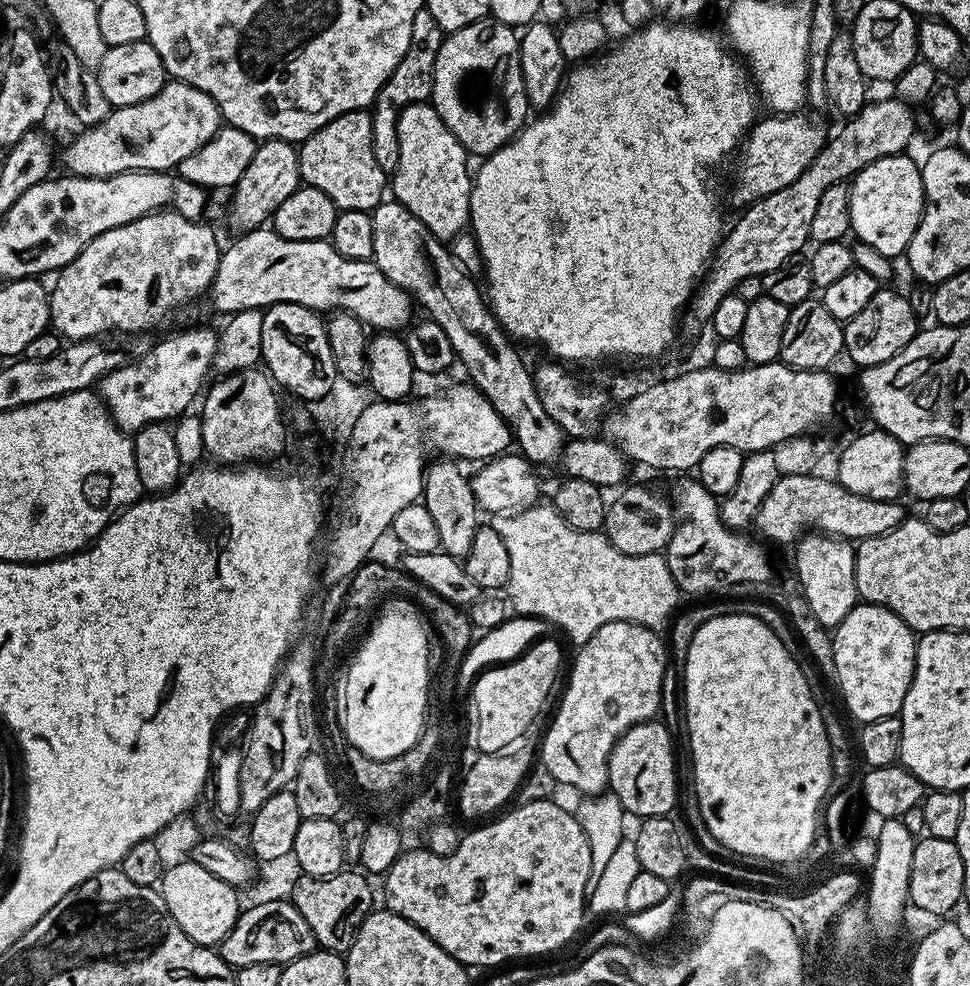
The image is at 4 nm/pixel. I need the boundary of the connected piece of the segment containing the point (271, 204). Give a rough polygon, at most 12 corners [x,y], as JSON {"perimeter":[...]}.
{"perimeter":[[287,140],[257,143],[230,192],[228,228],[265,227],[301,187]]}

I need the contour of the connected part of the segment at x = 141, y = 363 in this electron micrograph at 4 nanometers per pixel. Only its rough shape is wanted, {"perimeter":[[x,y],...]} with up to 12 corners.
{"perimeter":[[217,333],[155,341],[98,381],[135,434],[185,415],[213,371]]}

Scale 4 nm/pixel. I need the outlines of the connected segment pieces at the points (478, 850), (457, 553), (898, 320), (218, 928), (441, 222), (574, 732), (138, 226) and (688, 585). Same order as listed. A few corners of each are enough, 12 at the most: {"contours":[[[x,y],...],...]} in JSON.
{"contours":[[[552,800],[401,851],[387,911],[465,966],[566,947],[590,842]],[[450,458],[425,471],[422,502],[441,551],[462,560],[480,527],[471,481]],[[884,286],[844,324],[844,352],[878,366],[916,337],[907,295]],[[191,858],[158,885],[195,944],[218,946],[240,916],[237,889]],[[428,102],[400,111],[391,195],[439,240],[470,224],[469,153]],[[610,622],[579,645],[538,748],[593,797],[635,724],[657,715],[666,644]],[[157,210],[55,277],[69,341],[148,334],[212,287],[222,244]],[[677,479],[666,559],[708,598],[766,583],[759,539],[726,527],[699,479]]]}

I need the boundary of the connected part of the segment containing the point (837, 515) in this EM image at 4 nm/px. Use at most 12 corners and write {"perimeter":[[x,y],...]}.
{"perimeter":[[781,475],[754,528],[791,545],[807,530],[859,542],[896,529],[898,500]]}

